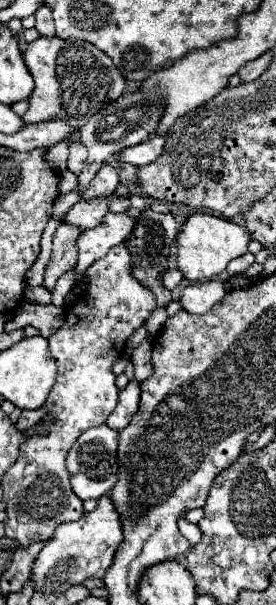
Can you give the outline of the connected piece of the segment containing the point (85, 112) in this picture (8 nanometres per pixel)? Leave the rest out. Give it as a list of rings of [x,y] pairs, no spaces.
[[[40,36],[28,44],[24,52],[24,64],[34,78],[34,90],[28,100],[30,108],[22,116],[28,124],[58,118],[66,120],[74,128],[80,128],[90,116],[94,116],[94,112],[98,112],[98,108],[104,108],[126,90],[126,80],[112,60],[94,44],[84,40]]]

